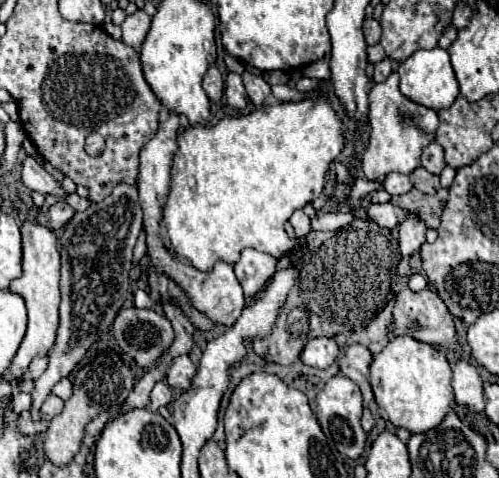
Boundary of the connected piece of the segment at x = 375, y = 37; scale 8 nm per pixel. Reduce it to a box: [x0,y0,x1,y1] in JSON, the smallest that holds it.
[362,17,382,45]

